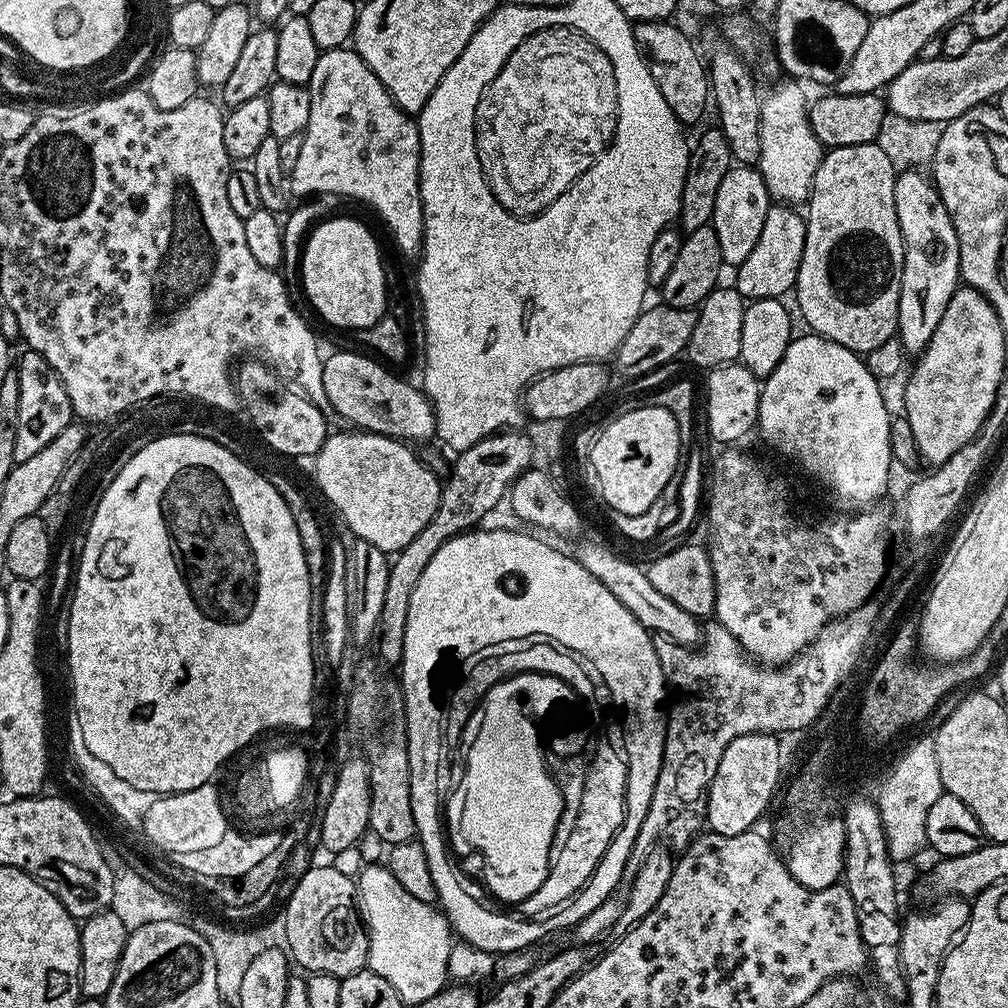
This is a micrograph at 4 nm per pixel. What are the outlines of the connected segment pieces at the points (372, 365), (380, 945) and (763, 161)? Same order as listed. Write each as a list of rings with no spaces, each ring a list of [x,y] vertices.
[[[347,351],[334,353],[322,364],[326,398],[330,398],[330,406],[342,414],[345,422],[357,429],[395,436],[405,442],[428,440],[436,436],[436,411],[432,409],[432,401],[417,385],[416,389],[402,377],[395,376],[392,373],[395,371],[379,359],[363,352]]]
[[[368,866],[363,871],[358,876],[358,904],[362,909],[362,919],[370,941],[367,967],[386,978],[390,986],[394,986],[404,1005],[419,1005],[423,997],[438,994],[449,983],[448,959],[454,943],[452,927],[436,904],[427,904],[406,894],[406,889],[398,883],[394,874],[390,874],[387,866]]]
[[[799,83],[780,84],[772,93],[763,97],[760,109],[762,110],[762,154],[758,165],[762,178],[768,187],[768,195],[773,201],[783,202],[789,206],[800,206],[808,199],[812,192],[814,174],[818,170],[820,160],[826,151],[819,138],[814,134],[810,126],[808,110],[809,97],[804,97],[804,92]]]

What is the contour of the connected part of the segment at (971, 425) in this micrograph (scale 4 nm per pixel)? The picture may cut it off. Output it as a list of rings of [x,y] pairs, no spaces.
[[[957,288],[904,388],[902,412],[908,417],[925,465],[945,464],[950,454],[979,434],[984,419],[992,413],[1000,376],[1006,371],[1004,341],[1006,335],[991,302],[977,289]]]

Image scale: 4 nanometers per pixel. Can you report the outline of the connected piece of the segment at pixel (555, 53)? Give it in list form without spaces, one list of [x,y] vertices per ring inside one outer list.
[[[557,22],[544,24],[541,32],[528,32],[528,36],[520,36],[516,44],[512,44],[512,52],[500,60],[500,68],[492,72],[492,80],[480,88],[480,96],[476,96],[476,108],[472,108],[472,152],[476,152],[476,164],[480,164],[480,180],[484,180],[484,188],[488,188],[488,196],[492,196],[492,204],[508,216],[508,220],[516,220],[516,224],[536,224],[536,220],[544,220],[592,168],[600,168],[600,160],[608,156],[608,152],[615,148],[616,136],[620,136],[620,82],[616,80],[615,64],[604,48],[595,43],[592,37],[577,28],[576,24]]]

